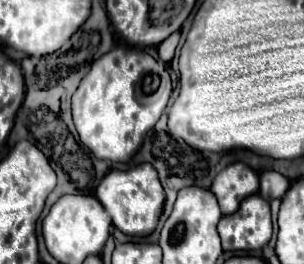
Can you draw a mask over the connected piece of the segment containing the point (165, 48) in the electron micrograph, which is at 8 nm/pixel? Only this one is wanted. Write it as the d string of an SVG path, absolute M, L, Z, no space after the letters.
M179 32L171 34L171 38L167 38L165 42L159 44L157 52L159 52L159 56L161 56L163 62L171 62L171 60L173 60L173 56L175 56L175 48L177 48L177 42L179 42Z

